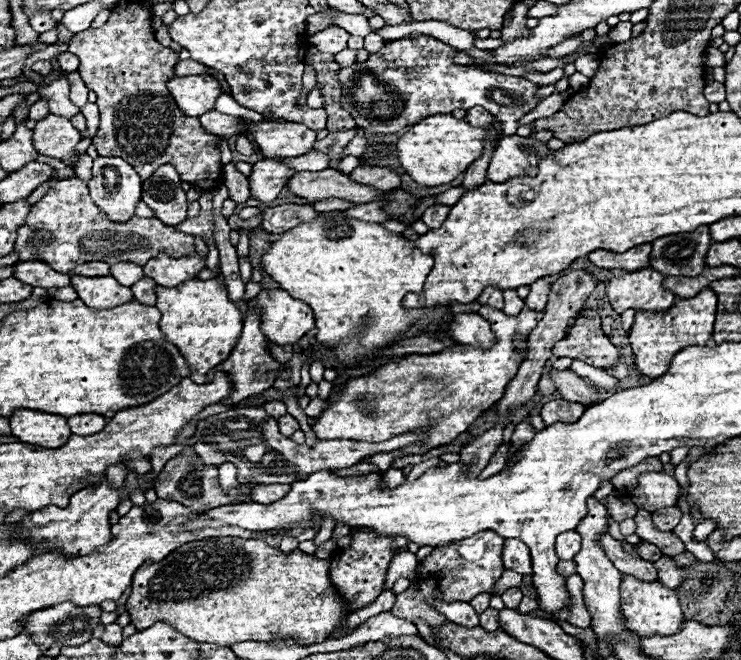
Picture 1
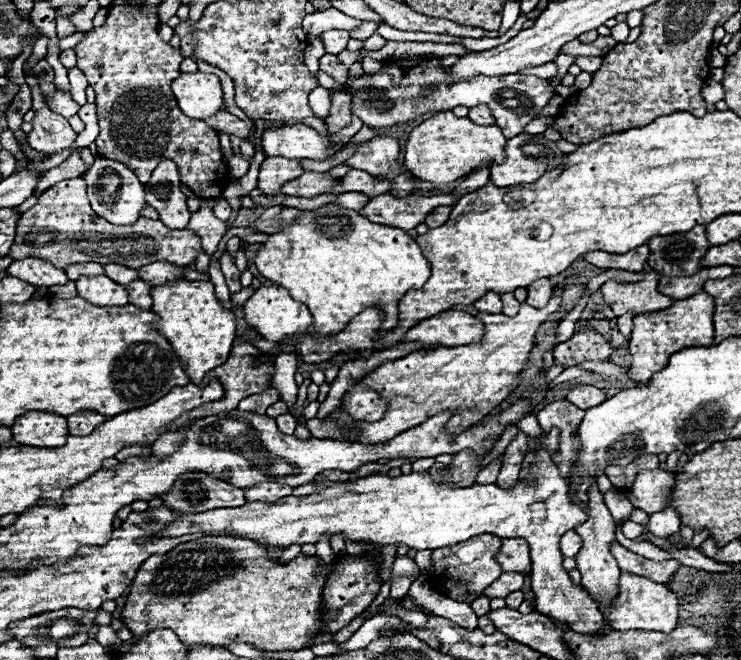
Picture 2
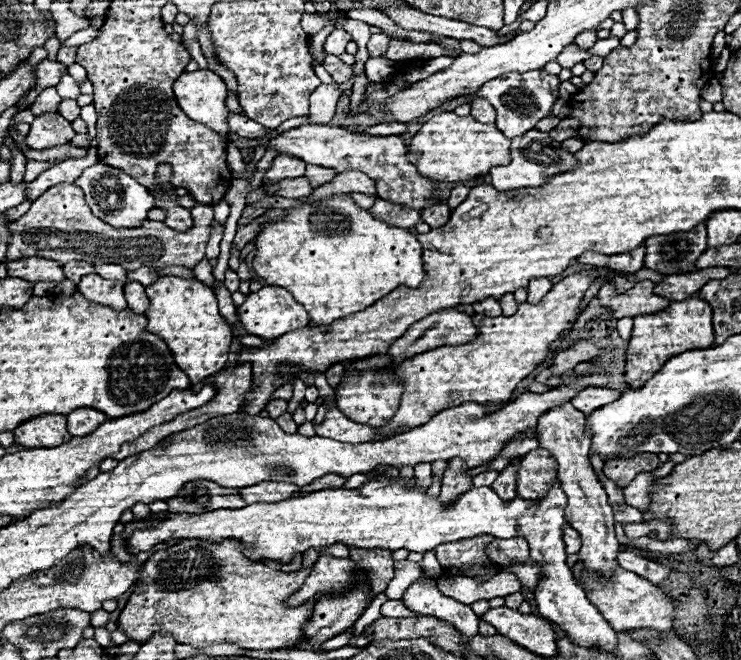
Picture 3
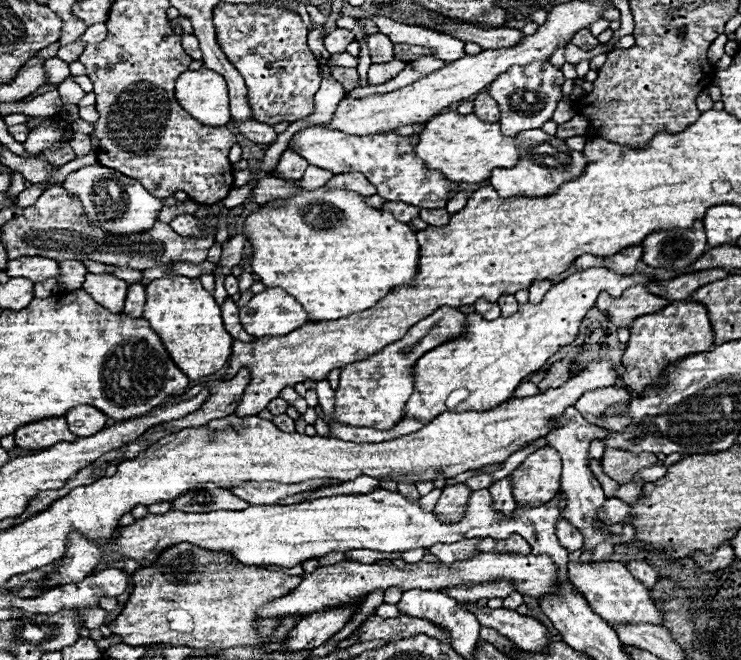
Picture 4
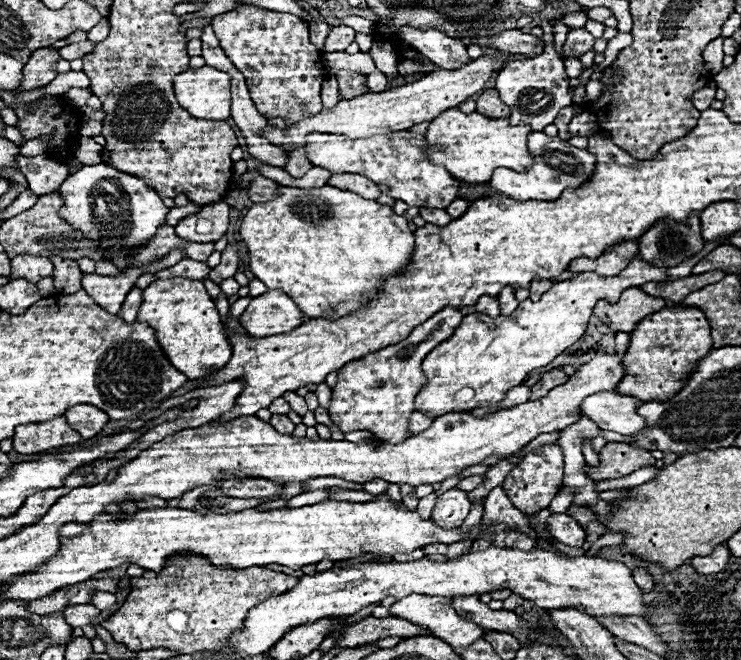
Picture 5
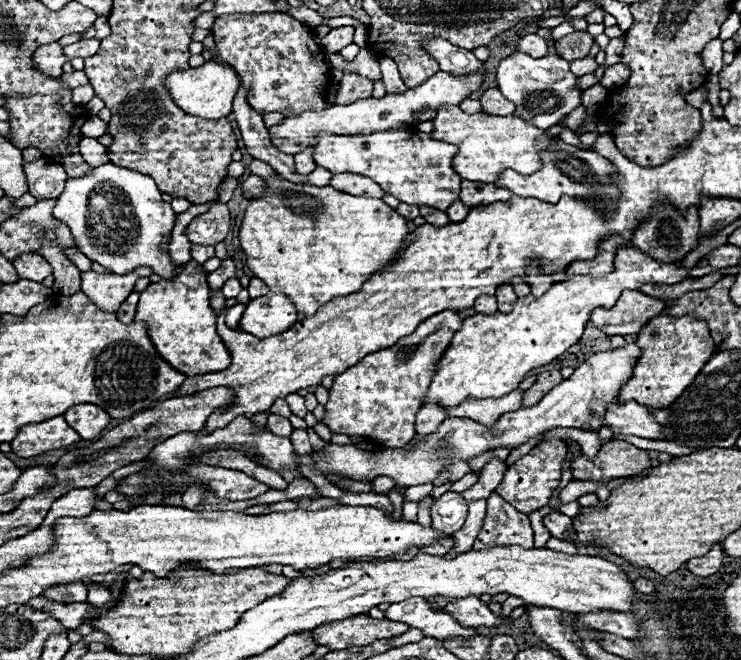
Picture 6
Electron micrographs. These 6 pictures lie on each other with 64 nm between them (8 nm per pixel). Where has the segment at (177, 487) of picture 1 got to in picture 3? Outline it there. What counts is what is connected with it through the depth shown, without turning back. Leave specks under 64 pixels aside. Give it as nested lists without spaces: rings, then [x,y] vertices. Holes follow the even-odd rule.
[[[202,478],[186,482],[178,492],[178,496],[166,500],[166,504],[170,512],[186,512],[186,514],[246,506],[242,496],[234,488],[224,488],[216,482]]]

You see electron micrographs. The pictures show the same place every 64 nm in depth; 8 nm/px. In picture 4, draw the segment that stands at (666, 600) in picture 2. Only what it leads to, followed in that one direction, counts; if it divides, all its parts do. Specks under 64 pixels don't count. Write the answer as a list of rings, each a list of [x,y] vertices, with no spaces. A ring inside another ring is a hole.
[[[568,562],[568,580],[574,584],[574,588],[578,588],[578,592],[584,594],[592,610],[612,626],[642,624],[642,622],[656,626],[664,624],[664,612],[650,598],[650,588],[646,588],[640,580],[636,580],[622,562],[606,562],[606,564]]]

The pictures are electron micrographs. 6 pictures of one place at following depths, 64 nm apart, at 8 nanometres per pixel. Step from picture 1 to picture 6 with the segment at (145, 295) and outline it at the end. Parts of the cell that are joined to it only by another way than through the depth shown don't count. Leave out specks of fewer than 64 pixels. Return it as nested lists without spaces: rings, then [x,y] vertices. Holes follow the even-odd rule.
[[[132,292],[128,298],[126,298],[126,302],[120,306],[120,310],[116,312],[116,316],[118,316],[118,320],[122,320],[124,324],[130,324],[130,322],[134,322],[134,314],[136,314],[136,304],[138,304],[138,292]]]

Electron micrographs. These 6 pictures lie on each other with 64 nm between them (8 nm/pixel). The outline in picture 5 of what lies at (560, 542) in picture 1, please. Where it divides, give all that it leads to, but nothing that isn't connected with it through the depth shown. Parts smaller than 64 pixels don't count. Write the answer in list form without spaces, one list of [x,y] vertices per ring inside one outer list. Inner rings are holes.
[[[568,514],[550,516],[550,528],[552,528],[554,540],[558,540],[570,548],[582,548],[586,532],[572,516],[568,516]]]

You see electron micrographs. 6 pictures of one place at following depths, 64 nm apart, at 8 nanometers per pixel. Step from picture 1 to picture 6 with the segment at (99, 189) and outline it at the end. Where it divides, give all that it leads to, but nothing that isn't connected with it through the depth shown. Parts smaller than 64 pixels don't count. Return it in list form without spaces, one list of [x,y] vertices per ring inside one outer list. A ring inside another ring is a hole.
[[[114,164],[92,168],[80,178],[68,178],[54,206],[54,216],[66,222],[76,244],[92,260],[114,274],[126,274],[140,266],[154,268],[162,278],[174,278],[168,248],[160,246],[162,234],[174,228],[174,210],[162,200],[154,180]]]

